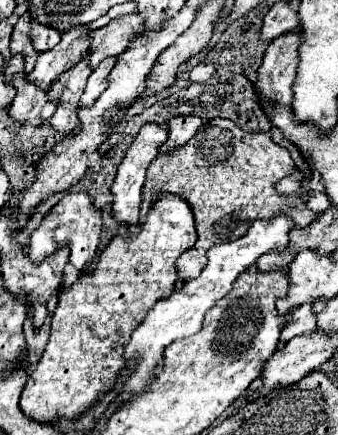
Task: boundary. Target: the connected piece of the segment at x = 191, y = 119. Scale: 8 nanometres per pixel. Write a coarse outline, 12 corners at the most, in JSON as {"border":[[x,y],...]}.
{"border":[[195,115],[171,119],[161,153],[173,151],[197,133]]}

